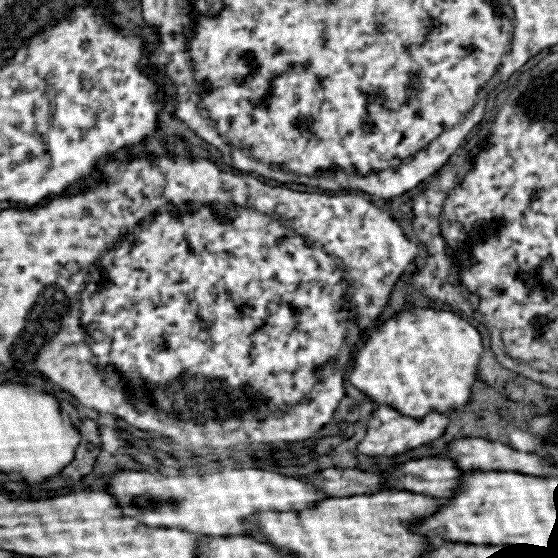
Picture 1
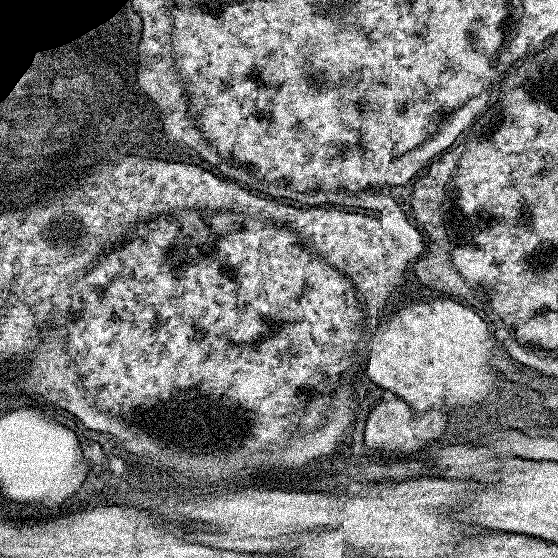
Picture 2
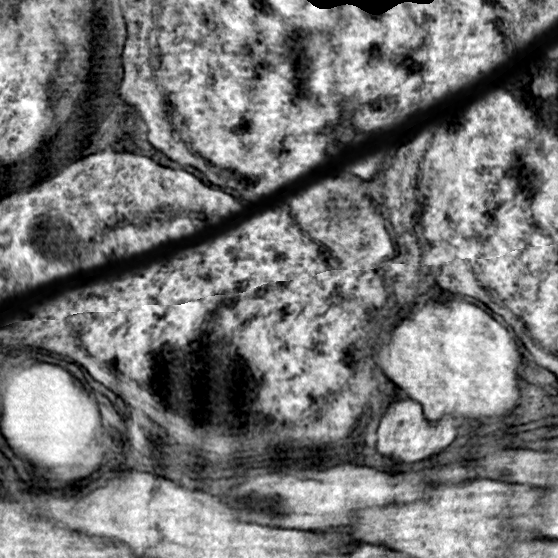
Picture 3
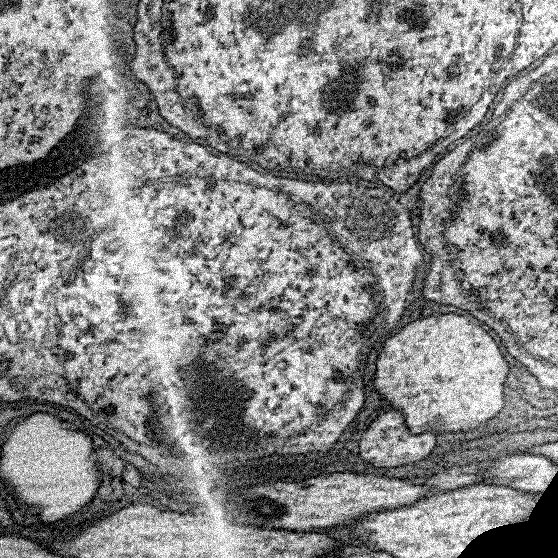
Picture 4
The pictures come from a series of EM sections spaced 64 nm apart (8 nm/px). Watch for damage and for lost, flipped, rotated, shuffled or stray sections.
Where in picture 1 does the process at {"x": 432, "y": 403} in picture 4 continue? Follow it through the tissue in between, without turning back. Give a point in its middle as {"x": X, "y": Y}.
{"x": 421, "y": 360}

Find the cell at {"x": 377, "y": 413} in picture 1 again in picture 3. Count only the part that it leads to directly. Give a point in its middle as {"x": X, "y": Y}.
{"x": 405, "y": 434}

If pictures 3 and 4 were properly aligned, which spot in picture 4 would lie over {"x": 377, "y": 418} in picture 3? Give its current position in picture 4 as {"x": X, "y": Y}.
{"x": 361, "y": 427}

